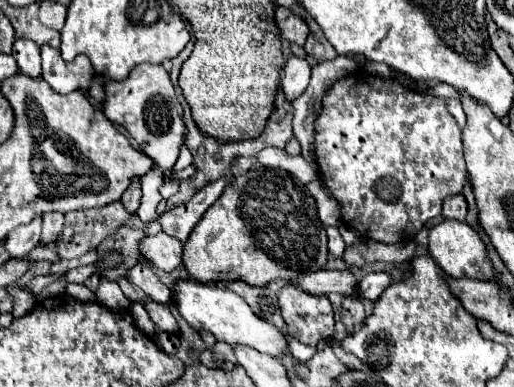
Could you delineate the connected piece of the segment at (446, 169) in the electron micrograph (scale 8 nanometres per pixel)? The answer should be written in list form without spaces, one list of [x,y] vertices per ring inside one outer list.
[[[365,71],[347,75],[339,79],[323,97],[323,109],[315,121],[315,155],[317,155],[317,167],[319,175],[325,183],[325,187],[331,191],[331,195],[339,201],[341,207],[341,219],[345,225],[355,229],[363,239],[373,239],[379,243],[397,243],[397,241],[409,241],[413,239],[423,225],[437,217],[443,209],[443,199],[447,195],[455,195],[463,191],[463,185],[467,181],[467,171],[465,171],[465,161],[463,161],[463,141],[461,141],[461,129],[457,121],[447,113],[445,109],[445,99],[443,97],[429,97],[429,95],[419,95],[407,87],[403,87],[397,79],[381,79],[375,75],[369,75]]]

